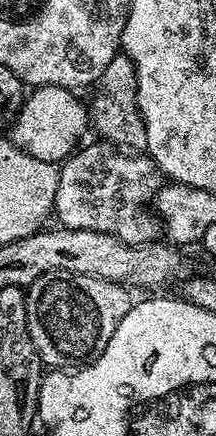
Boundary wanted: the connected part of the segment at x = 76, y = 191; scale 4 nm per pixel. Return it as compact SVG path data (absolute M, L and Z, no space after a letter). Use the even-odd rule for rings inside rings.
M94 141L88 147L80 146L78 150L67 156L63 160L59 167L59 180L57 181L57 193L55 194L55 206L53 208L53 215L62 226L68 227L69 229L87 229L89 231L96 231L97 233L109 233L113 237L117 237L121 241L125 241L129 245L141 245L142 243L154 243L160 238L161 235L161 223L154 214L148 213L146 215L143 210L148 210L149 204L154 200L154 197L160 191L160 188L164 186L165 176L160 171L158 165L154 159L146 153L128 153L126 150L118 147L112 147L110 143L106 141Z

